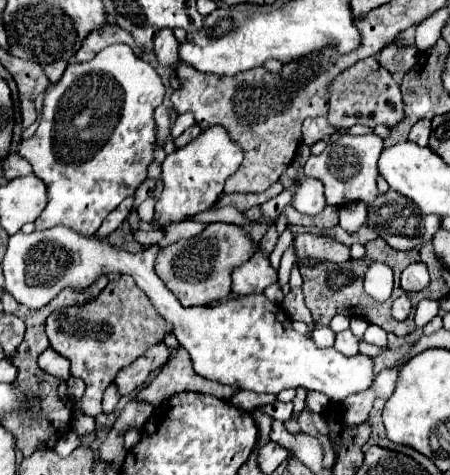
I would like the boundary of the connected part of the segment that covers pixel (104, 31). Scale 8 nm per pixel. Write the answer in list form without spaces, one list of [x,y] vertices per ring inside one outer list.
[[[106,24],[104,28],[94,30],[92,34],[86,36],[86,40],[82,42],[82,48],[76,52],[74,58],[76,58],[76,62],[88,62],[102,48],[106,48],[110,44],[118,44],[118,42],[124,42],[124,44],[128,44],[128,46],[132,46],[136,50],[136,44],[134,44],[132,36],[126,30],[122,30],[118,26],[112,26],[112,24]]]

